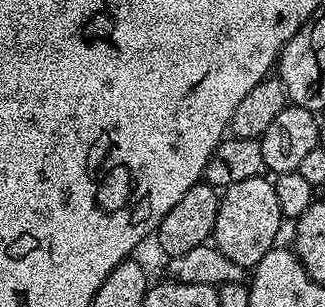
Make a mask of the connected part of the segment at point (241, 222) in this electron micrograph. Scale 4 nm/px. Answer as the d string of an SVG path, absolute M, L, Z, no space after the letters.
M265 175L247 178L245 182L236 182L221 193L218 201L212 243L224 254L224 258L232 258L236 266L244 270L252 270L279 243L278 231L284 225L284 217L280 210L280 201L276 198L273 179Z

